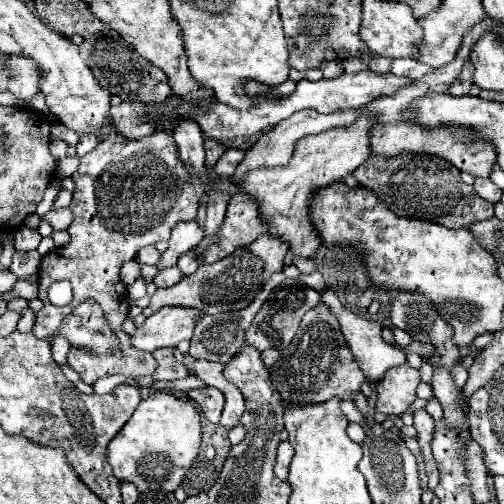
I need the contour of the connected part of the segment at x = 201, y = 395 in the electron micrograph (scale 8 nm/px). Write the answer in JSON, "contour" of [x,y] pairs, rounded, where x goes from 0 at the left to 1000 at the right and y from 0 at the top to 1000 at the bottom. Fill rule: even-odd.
{"contour":[[[399,770],[399,774],[375,774],[371,786],[379,794],[391,798],[391,806],[399,810],[399,817],[407,821],[407,829],[423,841],[435,841],[435,825],[446,802],[446,786],[431,774],[431,770]]]}

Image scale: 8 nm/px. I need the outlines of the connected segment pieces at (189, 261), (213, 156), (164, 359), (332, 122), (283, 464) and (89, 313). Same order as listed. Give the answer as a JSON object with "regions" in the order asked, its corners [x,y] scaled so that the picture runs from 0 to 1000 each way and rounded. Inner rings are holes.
{"regions":[[[[379,500],[379,504],[367,504],[367,508],[355,508],[351,532],[359,536],[359,544],[379,544],[379,540],[387,540],[395,528],[391,528],[391,516],[387,516],[383,500]]],[[[407,278],[407,306],[411,306],[411,317],[407,317],[407,329],[411,333],[423,333],[423,325],[431,321],[431,313],[446,302],[450,294],[442,286],[435,286],[431,278]]],[[[343,690],[308,694],[304,710],[312,714],[304,754],[347,754],[371,746],[371,730],[363,722],[351,722],[351,714],[343,710]]],[[[601,218],[601,222],[585,222],[577,234],[554,242],[542,258],[514,266],[514,274],[502,282],[502,290],[490,298],[486,313],[478,317],[478,325],[470,329],[470,341],[462,345],[462,361],[466,365],[482,365],[482,357],[490,353],[494,337],[510,337],[510,333],[546,333],[546,329],[565,329],[577,310],[581,310],[581,290],[589,278],[597,278],[609,266],[629,266],[665,250],[685,250],[696,246],[716,222],[712,218],[685,218],[685,222],[665,222],[665,226],[633,226],[625,218]]],[[[565,873],[565,877],[558,877],[554,889],[550,889],[550,921],[546,921],[546,940],[550,940],[550,948],[558,948],[558,952],[569,948],[569,933],[573,933],[577,909],[581,909],[581,889],[577,889],[577,881]]],[[[185,595],[153,607],[133,627],[129,647],[123,647],[109,667],[125,667],[139,683],[155,690],[181,690],[192,702],[208,702],[212,694],[220,694],[240,706],[232,667],[224,663],[208,635],[208,623]]]]}

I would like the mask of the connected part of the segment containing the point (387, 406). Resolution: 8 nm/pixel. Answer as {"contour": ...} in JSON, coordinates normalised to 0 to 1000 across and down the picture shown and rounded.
{"contour":[[[815,726],[772,730],[748,758],[748,813],[768,825],[792,825],[823,798],[831,738]]]}

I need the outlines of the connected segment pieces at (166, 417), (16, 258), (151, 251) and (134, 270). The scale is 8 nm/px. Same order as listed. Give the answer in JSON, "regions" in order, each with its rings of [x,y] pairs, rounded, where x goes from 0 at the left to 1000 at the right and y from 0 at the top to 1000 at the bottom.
{"regions":[[[[308,778],[280,794],[256,837],[212,885],[212,917],[240,956],[260,956],[276,976],[347,976],[395,901],[399,829],[379,798],[343,778]]],[[[58,496],[58,500],[30,500],[30,504],[26,504],[26,516],[22,516],[18,536],[22,536],[38,556],[50,556],[50,552],[58,552],[58,548],[69,548],[69,544],[73,544],[77,520],[81,520],[81,508],[77,508],[77,500],[73,500],[73,496]]],[[[288,488],[276,496],[272,504],[272,516],[280,524],[300,524],[300,528],[312,528],[312,516],[319,512],[319,504],[308,496],[308,488]]],[[[272,516],[248,520],[248,524],[240,528],[240,540],[236,540],[240,560],[244,560],[244,563],[252,563],[252,567],[260,567],[276,544],[280,544],[280,536],[276,536],[276,520],[272,520]]]]}

